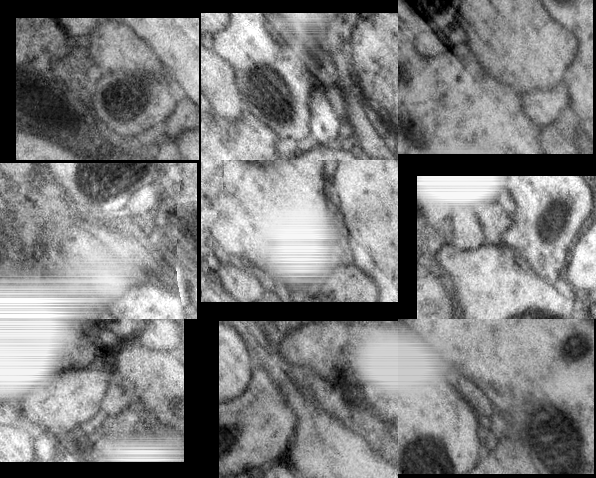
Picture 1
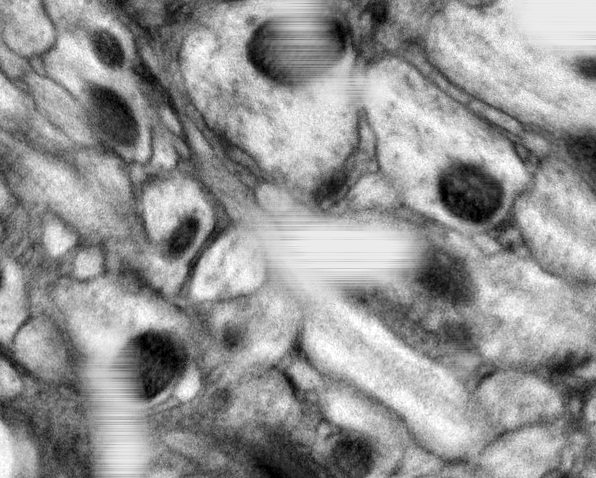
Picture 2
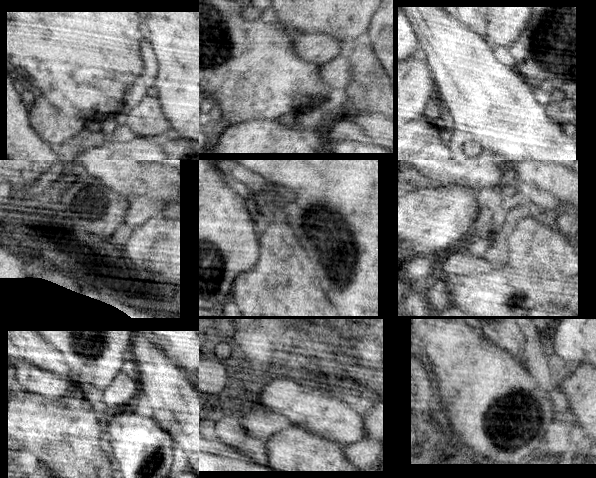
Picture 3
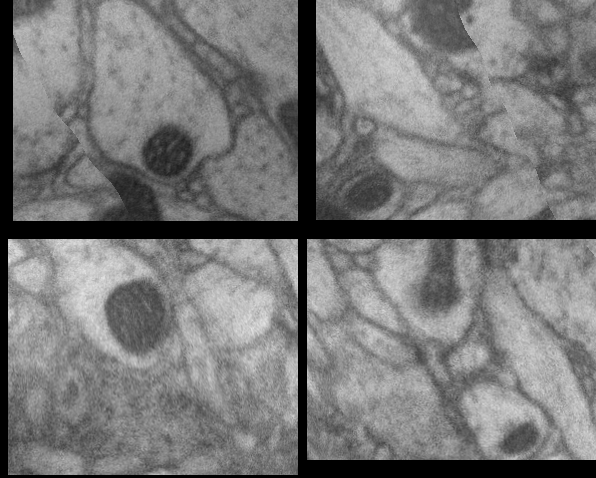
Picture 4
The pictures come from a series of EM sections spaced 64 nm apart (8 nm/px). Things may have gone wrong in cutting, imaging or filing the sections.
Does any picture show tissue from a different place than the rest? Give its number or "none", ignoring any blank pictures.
none

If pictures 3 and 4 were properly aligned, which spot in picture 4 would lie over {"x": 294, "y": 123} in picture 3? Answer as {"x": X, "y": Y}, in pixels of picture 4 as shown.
{"x": 535, "y": 85}

